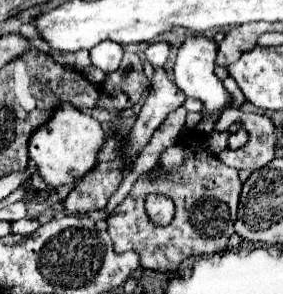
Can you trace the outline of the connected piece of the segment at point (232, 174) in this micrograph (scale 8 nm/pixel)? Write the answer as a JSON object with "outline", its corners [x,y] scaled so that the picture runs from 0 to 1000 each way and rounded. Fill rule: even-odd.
{"outline":[[[714,466],[678,473],[671,527],[608,588],[580,595],[565,616],[516,616],[502,595],[466,636],[459,663],[431,697],[417,697],[382,738],[382,793],[403,820],[403,854],[481,854],[495,867],[495,908],[544,922],[622,922],[629,901],[671,874],[714,874],[742,861],[799,854],[806,813],[827,799],[827,752],[841,718],[841,677],[855,650],[855,616],[841,609],[841,575],[813,575],[728,520],[728,486]],[[530,656],[601,670],[622,697],[622,724],[601,765],[565,772],[509,745],[509,677]]]}

